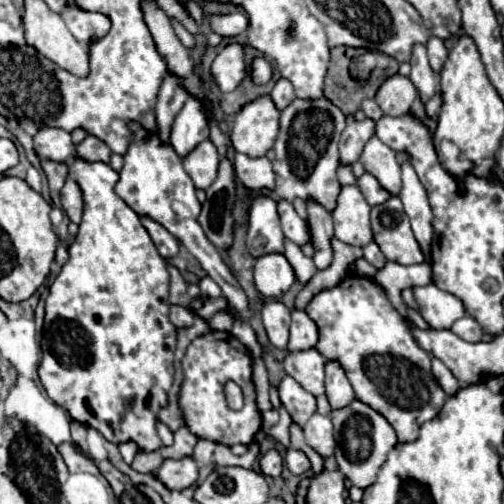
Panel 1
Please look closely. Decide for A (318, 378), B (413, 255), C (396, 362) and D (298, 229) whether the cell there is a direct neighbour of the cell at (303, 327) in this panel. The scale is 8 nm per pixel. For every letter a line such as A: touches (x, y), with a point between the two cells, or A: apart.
A: touches (301, 349)
B: apart
C: touches (315, 324)
D: apart

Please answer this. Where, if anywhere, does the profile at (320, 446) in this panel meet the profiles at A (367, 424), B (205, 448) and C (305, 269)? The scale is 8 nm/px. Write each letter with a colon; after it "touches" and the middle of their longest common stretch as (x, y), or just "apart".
A: touches (334, 435)
B: apart
C: apart

